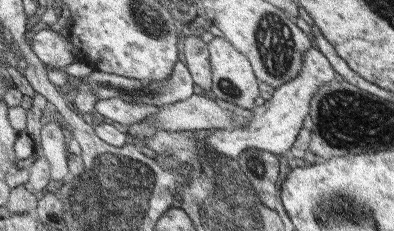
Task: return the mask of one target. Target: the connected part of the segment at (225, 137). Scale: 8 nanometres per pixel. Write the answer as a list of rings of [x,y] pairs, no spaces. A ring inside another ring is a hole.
[[[314,47],[307,49],[303,53],[299,73],[286,84],[276,88],[270,100],[267,100],[261,106],[257,105],[252,111],[251,121],[247,122],[244,127],[239,127],[239,129],[231,127],[211,130],[209,136],[203,139],[205,147],[236,160],[245,150],[250,148],[271,151],[277,156],[285,155],[286,151],[290,149],[295,136],[299,134],[299,129],[302,128],[303,118],[309,115],[309,100],[315,95],[315,90],[321,84],[335,79],[334,75],[334,68],[326,61],[326,57],[321,52]]]

